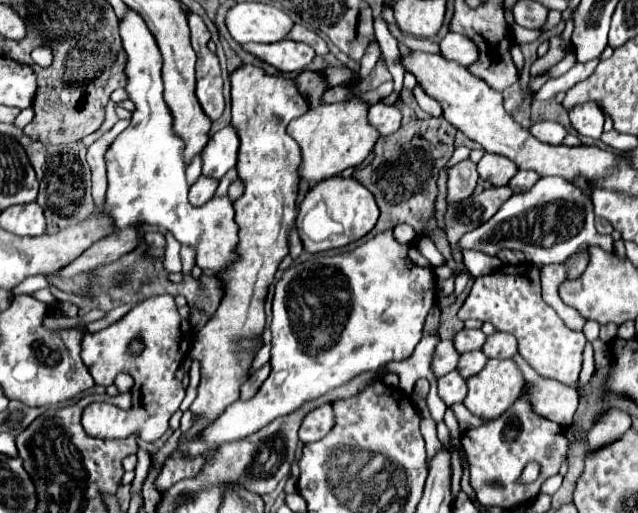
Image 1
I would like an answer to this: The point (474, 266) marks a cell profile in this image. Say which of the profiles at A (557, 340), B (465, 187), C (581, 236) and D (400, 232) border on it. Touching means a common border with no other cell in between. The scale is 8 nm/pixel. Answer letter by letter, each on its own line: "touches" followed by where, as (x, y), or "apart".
A: touches (490, 273)
B: apart
C: touches (481, 251)
D: apart

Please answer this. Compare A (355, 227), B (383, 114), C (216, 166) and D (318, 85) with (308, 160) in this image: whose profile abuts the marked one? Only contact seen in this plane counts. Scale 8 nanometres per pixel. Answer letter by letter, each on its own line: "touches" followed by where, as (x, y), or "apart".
A: touches (326, 178)
B: touches (370, 123)
C: apart
D: touches (316, 107)

